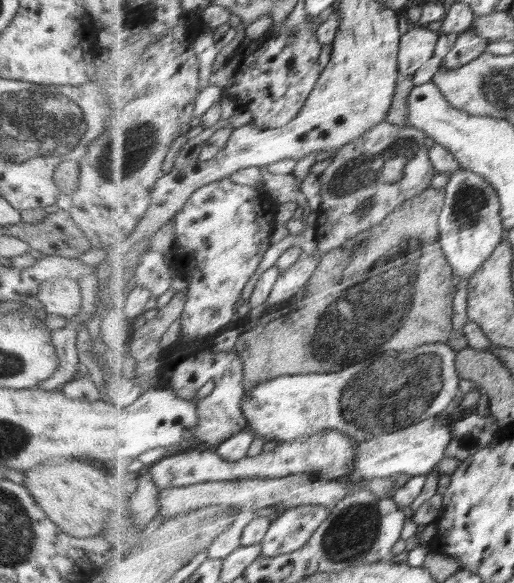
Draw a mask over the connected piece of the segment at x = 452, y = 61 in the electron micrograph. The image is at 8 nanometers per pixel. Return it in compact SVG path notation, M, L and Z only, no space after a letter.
M471 30L464 32L460 35L451 53L443 59L442 67L462 68L463 65L470 64L474 59L481 57L487 51L489 44L490 40L479 33Z

